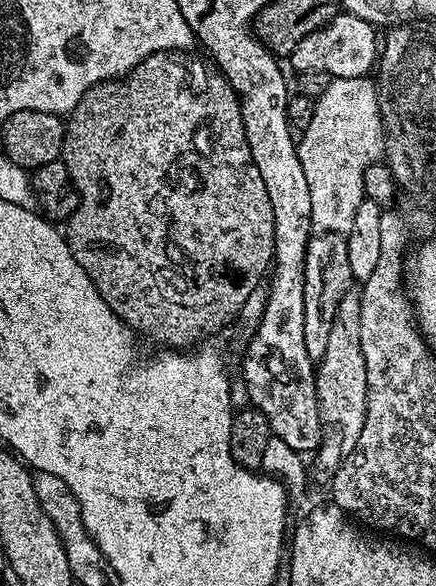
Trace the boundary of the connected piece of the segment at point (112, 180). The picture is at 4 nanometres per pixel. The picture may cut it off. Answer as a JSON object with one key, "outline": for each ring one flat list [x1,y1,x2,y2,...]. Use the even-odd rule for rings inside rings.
{"outline":[[184,52,152,54,138,63,123,80,115,84,101,84,89,90,70,112,62,151,62,160,70,172,77,194,80,195,76,211,66,222,66,237,74,252,74,260,78,260,82,268,86,268,86,276,94,280,106,304,114,308,116,315,131,330,135,330,137,335,145,339,148,337,156,342,165,342,168,345,165,347,168,348,191,347,207,339,204,338,207,334,222,329,228,321,231,323,246,300,250,299,250,292,265,281,276,252,274,208,270,208,270,192,266,192,266,184,262,184,262,172,254,164,250,144,246,140,240,99,236,97,228,79,211,61,203,62,200,58,188,57,192,56]]}

